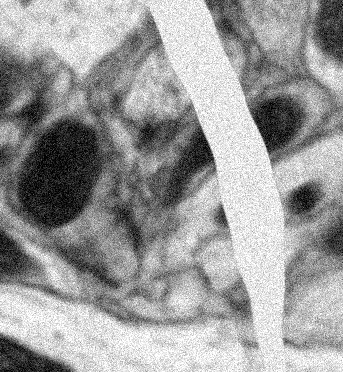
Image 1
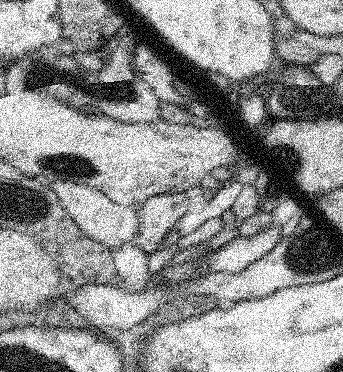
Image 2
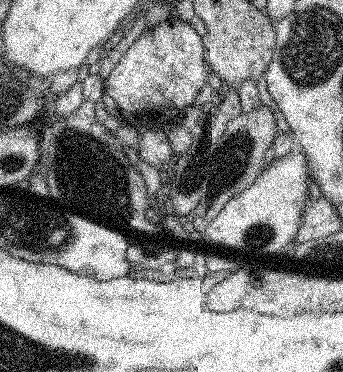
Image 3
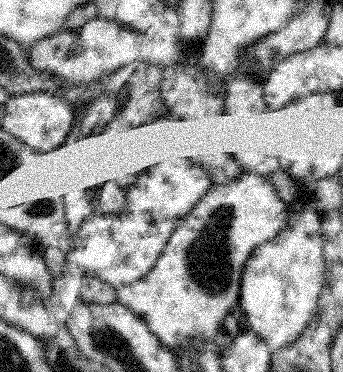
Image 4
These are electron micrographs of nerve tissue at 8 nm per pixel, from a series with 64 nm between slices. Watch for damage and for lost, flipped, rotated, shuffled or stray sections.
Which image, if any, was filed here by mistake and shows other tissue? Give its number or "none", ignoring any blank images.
4

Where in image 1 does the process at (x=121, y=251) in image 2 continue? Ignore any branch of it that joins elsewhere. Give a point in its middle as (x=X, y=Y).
(x=186, y=289)

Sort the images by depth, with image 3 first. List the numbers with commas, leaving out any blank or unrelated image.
3, 1, 2

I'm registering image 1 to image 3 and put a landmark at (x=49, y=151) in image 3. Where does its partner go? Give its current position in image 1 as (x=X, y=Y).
(x=29, y=149)

